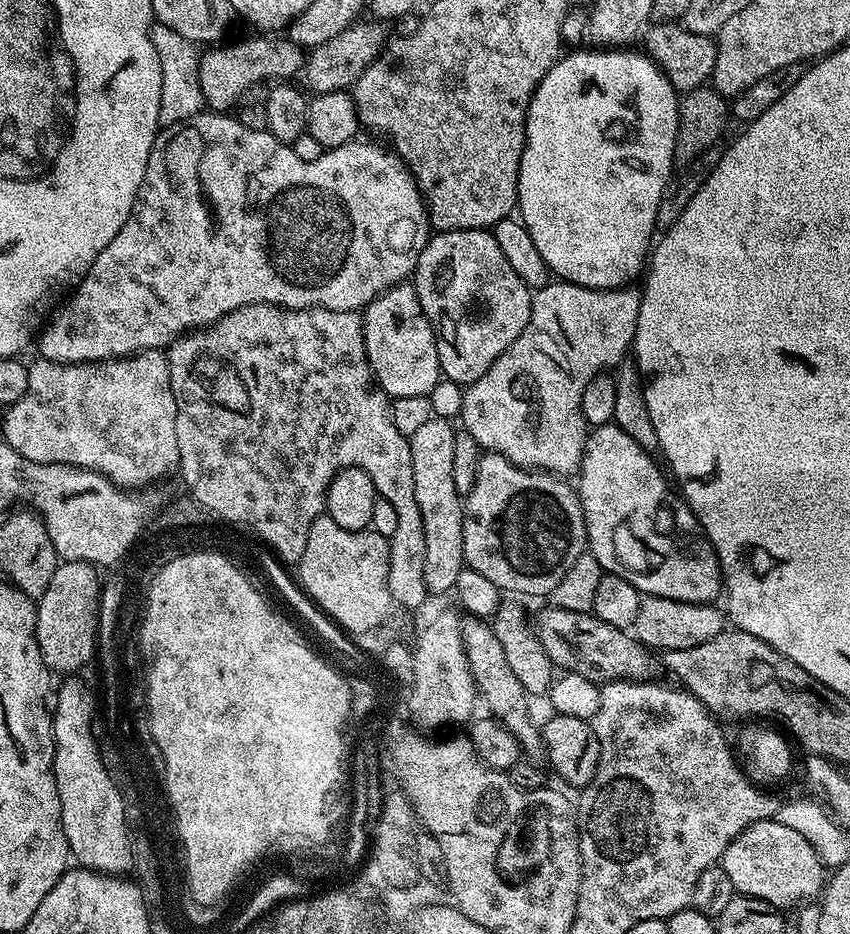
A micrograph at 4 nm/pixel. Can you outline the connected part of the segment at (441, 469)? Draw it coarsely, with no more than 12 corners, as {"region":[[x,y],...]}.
{"region":[[433,415],[408,441],[429,593],[466,565],[454,434]]}

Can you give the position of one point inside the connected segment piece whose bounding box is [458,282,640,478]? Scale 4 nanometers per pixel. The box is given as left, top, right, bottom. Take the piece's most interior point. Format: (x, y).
(526, 408)

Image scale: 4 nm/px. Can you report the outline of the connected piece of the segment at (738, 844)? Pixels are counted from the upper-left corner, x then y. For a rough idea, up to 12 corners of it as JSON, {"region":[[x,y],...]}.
{"region":[[775,818],[726,846],[737,893],[781,910],[819,897],[820,855]]}

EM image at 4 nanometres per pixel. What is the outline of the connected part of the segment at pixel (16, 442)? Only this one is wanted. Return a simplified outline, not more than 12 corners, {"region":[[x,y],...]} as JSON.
{"region":[[168,357],[28,364],[3,443],[129,490],[180,462]]}

